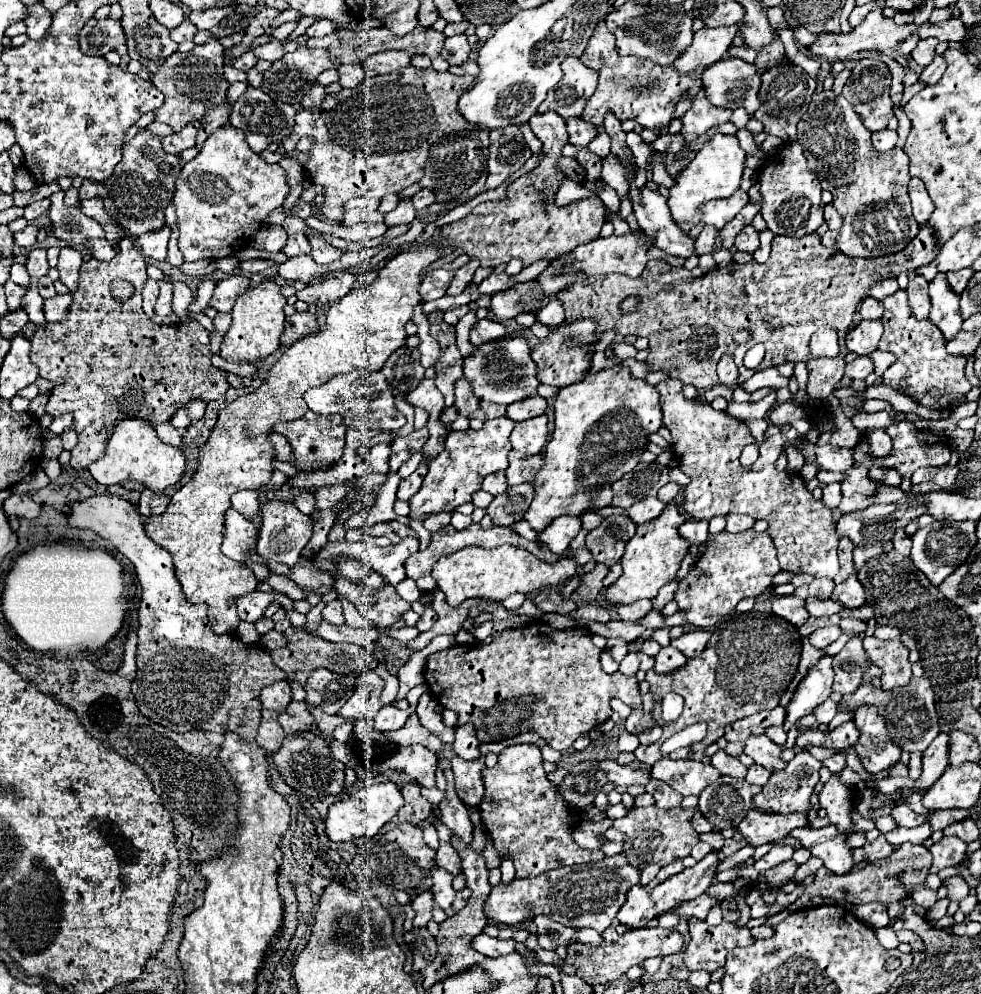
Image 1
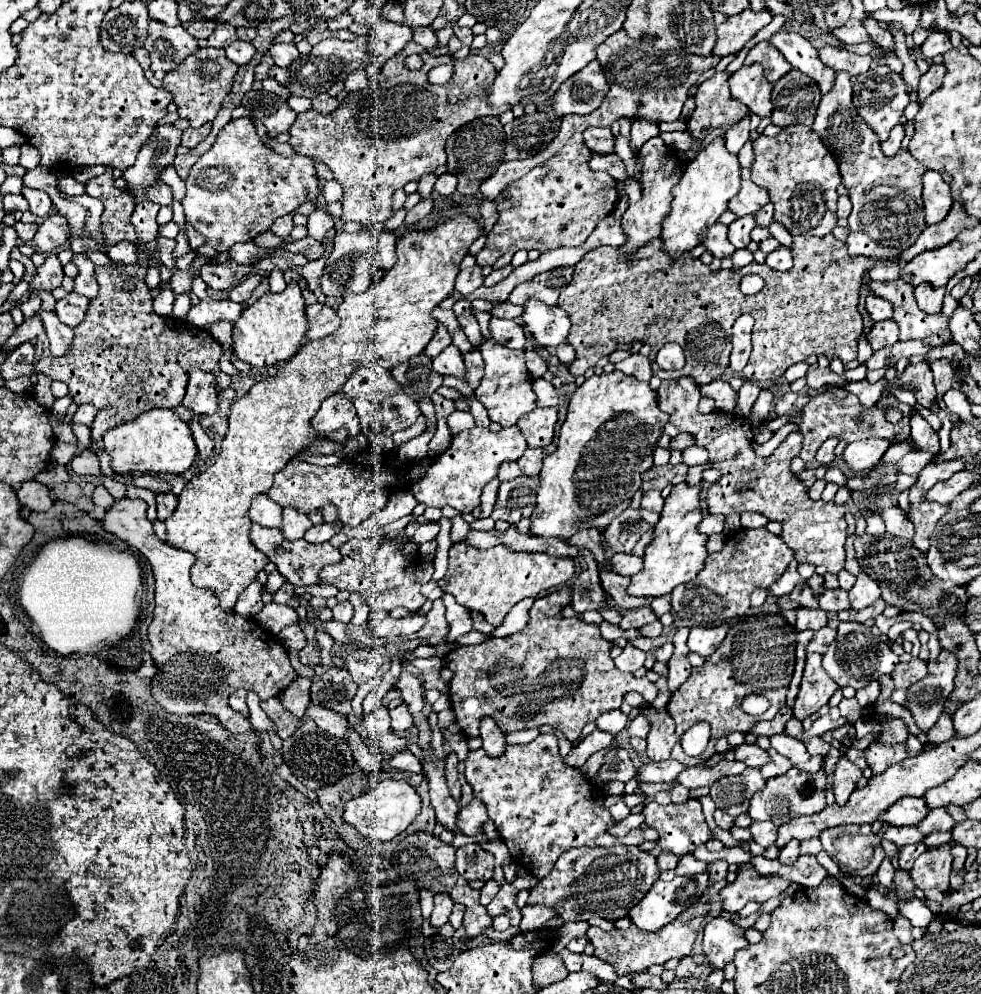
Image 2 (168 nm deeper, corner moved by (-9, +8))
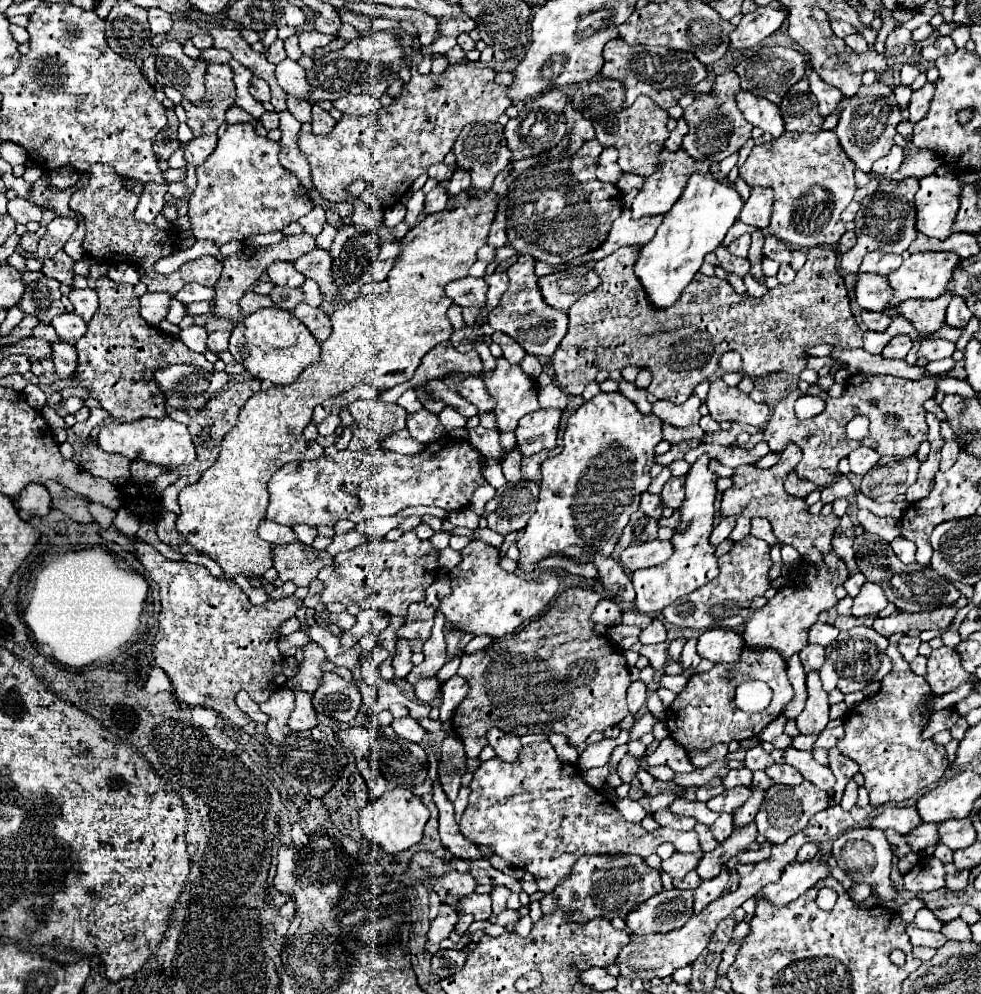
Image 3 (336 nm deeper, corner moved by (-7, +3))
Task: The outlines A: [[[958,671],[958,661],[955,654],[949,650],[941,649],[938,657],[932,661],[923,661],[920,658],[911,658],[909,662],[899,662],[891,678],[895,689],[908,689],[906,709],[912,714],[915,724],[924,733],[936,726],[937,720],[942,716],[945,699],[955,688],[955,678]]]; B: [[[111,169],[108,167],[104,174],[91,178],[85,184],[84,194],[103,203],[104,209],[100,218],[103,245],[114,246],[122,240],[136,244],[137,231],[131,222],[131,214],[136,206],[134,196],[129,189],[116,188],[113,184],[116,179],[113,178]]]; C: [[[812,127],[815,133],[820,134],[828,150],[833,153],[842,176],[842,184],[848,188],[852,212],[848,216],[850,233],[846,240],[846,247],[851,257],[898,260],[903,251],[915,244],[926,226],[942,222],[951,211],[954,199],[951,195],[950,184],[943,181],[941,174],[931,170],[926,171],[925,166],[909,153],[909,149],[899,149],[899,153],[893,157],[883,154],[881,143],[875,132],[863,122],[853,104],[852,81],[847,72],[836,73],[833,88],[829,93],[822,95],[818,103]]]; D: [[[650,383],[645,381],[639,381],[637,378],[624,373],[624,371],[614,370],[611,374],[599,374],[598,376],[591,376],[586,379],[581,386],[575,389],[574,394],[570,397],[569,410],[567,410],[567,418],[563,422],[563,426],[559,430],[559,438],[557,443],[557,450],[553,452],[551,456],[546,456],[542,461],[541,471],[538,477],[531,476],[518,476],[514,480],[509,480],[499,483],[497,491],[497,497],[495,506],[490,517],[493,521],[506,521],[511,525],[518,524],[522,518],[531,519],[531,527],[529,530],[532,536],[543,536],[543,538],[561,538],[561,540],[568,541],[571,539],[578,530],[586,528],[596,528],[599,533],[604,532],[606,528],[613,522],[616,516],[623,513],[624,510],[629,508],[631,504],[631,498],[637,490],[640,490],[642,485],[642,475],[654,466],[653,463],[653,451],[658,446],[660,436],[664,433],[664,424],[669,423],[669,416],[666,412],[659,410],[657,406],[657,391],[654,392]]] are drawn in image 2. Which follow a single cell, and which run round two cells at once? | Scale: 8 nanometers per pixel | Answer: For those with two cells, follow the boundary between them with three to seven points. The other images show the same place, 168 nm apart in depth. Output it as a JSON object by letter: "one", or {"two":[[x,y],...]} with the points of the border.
{"A":{"two":[[926,661],[927,672],[922,678],[907,688]]},"B":"one","C":{"two":[[926,171],[921,176],[921,198],[924,220],[928,224]]},"D":{"two":[[538,477],[535,503],[530,517]]}}

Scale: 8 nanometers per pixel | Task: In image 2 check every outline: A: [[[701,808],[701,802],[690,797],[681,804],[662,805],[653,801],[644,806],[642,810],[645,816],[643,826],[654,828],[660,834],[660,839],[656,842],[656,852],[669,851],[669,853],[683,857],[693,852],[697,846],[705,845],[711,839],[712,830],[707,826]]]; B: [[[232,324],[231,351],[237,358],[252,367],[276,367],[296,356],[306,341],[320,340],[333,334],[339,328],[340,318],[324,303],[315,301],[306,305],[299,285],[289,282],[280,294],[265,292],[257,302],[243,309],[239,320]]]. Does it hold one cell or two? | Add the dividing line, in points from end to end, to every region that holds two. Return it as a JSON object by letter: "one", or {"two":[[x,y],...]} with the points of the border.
{"A":"one","B":{"two":[[306,305],[305,316],[308,324],[306,337],[308,340]]}}

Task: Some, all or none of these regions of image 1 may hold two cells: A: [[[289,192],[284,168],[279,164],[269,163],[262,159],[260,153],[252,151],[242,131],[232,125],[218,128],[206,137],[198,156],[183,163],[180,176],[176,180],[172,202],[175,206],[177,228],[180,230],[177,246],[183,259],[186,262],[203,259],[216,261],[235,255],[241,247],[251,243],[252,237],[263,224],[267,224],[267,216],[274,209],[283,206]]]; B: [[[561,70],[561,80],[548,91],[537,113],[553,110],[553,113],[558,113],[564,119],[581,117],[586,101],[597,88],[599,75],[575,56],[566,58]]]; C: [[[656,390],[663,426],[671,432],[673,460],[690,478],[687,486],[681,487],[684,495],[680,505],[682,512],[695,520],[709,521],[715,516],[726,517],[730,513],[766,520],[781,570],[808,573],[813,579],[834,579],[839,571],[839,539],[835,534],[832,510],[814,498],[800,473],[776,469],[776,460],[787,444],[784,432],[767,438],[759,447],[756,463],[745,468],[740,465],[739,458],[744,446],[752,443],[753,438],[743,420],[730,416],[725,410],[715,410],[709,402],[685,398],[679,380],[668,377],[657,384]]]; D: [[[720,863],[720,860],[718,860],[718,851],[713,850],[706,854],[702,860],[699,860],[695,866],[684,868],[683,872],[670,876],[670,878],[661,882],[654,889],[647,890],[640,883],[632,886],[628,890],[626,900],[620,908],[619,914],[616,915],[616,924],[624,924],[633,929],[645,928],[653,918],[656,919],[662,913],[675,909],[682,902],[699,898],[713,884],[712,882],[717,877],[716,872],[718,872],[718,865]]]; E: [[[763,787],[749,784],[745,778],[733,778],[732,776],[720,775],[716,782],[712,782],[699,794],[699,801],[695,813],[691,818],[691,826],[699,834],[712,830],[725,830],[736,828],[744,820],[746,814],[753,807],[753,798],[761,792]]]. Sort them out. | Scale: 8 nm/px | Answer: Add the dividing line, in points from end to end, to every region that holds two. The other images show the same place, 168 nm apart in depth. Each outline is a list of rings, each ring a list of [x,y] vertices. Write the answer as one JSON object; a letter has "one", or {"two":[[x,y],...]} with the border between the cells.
{"A":"one","B":"one","C":"one","D":"one","E":{"two":[[696,810],[711,823],[714,829]]}}

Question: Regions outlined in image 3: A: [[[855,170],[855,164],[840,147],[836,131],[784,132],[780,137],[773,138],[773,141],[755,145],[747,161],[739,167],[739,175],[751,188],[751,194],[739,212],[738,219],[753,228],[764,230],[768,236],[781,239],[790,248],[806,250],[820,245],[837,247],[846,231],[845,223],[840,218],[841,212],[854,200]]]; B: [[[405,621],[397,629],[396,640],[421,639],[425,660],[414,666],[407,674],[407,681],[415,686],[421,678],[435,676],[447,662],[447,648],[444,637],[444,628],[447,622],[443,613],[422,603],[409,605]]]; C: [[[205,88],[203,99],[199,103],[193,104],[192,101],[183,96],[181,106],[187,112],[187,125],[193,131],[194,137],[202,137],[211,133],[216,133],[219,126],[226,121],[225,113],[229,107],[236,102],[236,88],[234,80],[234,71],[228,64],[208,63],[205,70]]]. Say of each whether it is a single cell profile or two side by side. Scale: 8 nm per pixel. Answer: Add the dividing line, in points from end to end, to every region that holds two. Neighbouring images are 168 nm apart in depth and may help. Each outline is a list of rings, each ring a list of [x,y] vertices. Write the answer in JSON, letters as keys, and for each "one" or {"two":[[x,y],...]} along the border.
{"A":{"two":[[751,188],[755,185],[766,185],[772,191],[771,214],[765,230]]},"B":{"two":[[436,610],[433,615],[430,634],[424,640]]},"C":"one"}

